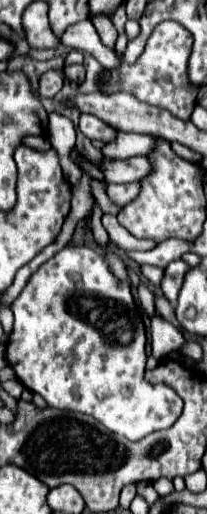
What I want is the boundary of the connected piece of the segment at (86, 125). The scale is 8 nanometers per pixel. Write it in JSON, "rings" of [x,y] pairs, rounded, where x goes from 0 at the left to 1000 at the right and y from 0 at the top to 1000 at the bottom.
{"rings":[[[396,222],[386,226],[386,253],[435,272],[483,272],[483,276],[512,276],[512,280],[560,272],[560,253],[541,245],[502,241],[483,230],[464,230],[444,222]]]}

